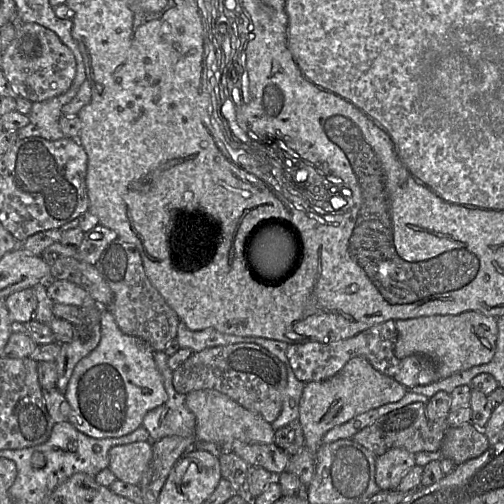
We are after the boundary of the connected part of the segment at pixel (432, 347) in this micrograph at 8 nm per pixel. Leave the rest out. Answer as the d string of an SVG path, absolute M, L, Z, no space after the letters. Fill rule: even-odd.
M479 312L422 316L394 322L397 329L394 355L399 359L411 355L421 355L429 359L435 365L439 380L471 367L486 364L491 361L495 353L497 318Z

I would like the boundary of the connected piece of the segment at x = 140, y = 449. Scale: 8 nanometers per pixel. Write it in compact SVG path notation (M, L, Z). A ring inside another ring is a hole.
M150 441L117 446L109 451L108 469L117 480L139 485L152 460L153 445Z

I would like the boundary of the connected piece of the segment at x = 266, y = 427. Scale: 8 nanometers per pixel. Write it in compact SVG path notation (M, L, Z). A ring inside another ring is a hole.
M215 390L192 391L186 395L186 406L195 416L195 436L200 441L215 443L223 449L230 448L235 440L274 444L275 431L269 422L265 421L259 414L245 409L221 392Z

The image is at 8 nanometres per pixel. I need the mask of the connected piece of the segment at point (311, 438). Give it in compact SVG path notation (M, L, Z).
M364 357L350 359L342 370L330 379L304 384L299 403L299 421L305 447L313 454L323 444L323 438L329 430L361 413L399 401L408 390L393 378L375 370Z

